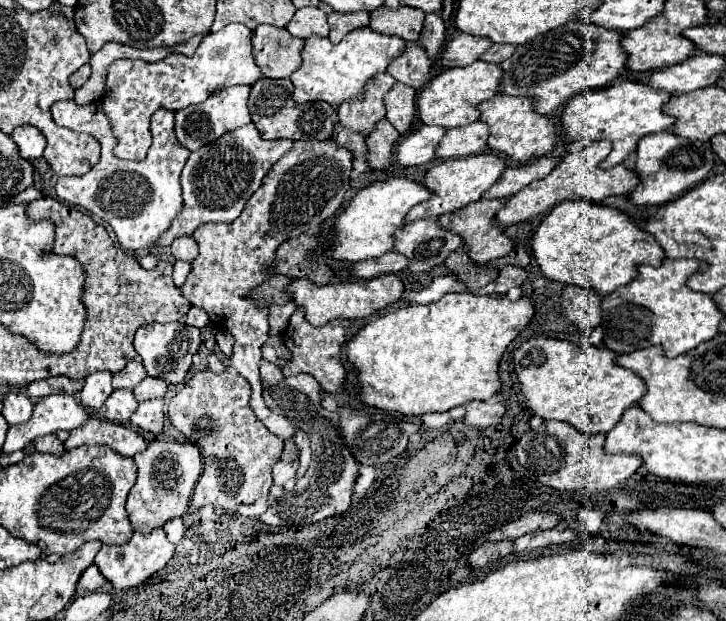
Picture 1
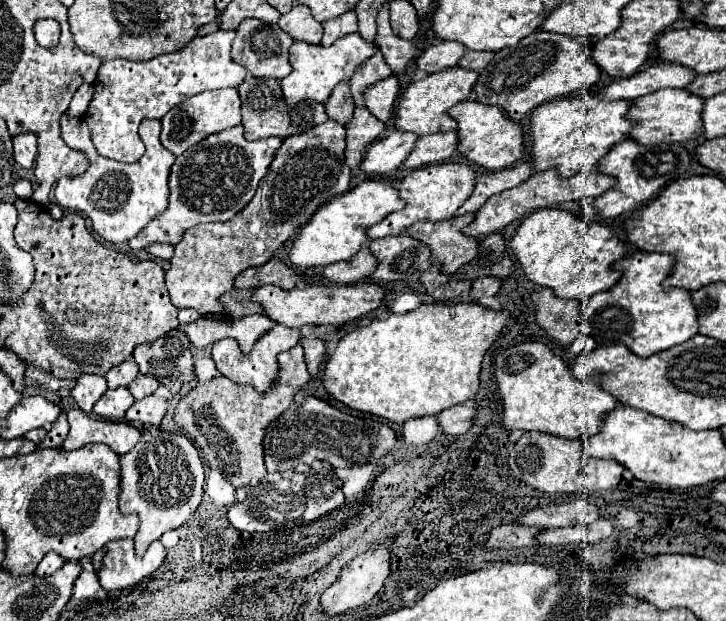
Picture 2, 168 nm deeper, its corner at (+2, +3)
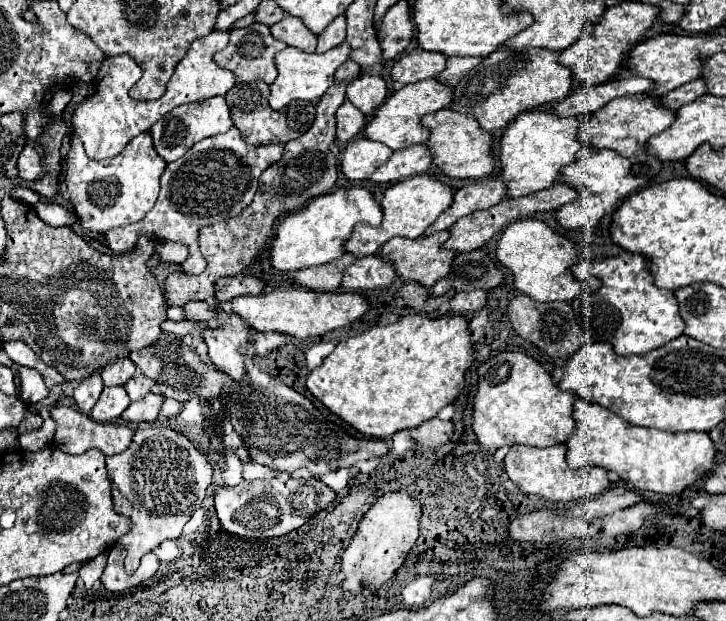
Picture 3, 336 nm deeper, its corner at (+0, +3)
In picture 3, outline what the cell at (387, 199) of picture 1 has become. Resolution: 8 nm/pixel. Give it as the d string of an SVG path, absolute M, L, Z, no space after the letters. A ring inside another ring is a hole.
M366 187L334 189L326 195L310 199L304 209L290 213L278 221L270 261L280 271L300 271L304 267L324 265L346 255L346 241L350 239L358 223L380 225L380 221L382 205L374 199L372 191L368 191Z

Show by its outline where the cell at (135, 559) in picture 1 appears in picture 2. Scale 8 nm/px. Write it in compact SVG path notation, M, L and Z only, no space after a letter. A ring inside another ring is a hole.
M120 539L106 545L100 569L98 555L94 555L94 567L106 591L122 591L154 573L164 563L164 557L166 549L160 541L154 541L144 557L136 557L132 539Z

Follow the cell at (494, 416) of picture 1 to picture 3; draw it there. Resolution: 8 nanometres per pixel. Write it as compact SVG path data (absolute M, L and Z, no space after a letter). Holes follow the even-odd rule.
M438 417L422 423L420 427L412 429L412 439L418 441L424 447L440 447L444 443L448 443L454 435L454 421L442 421Z

